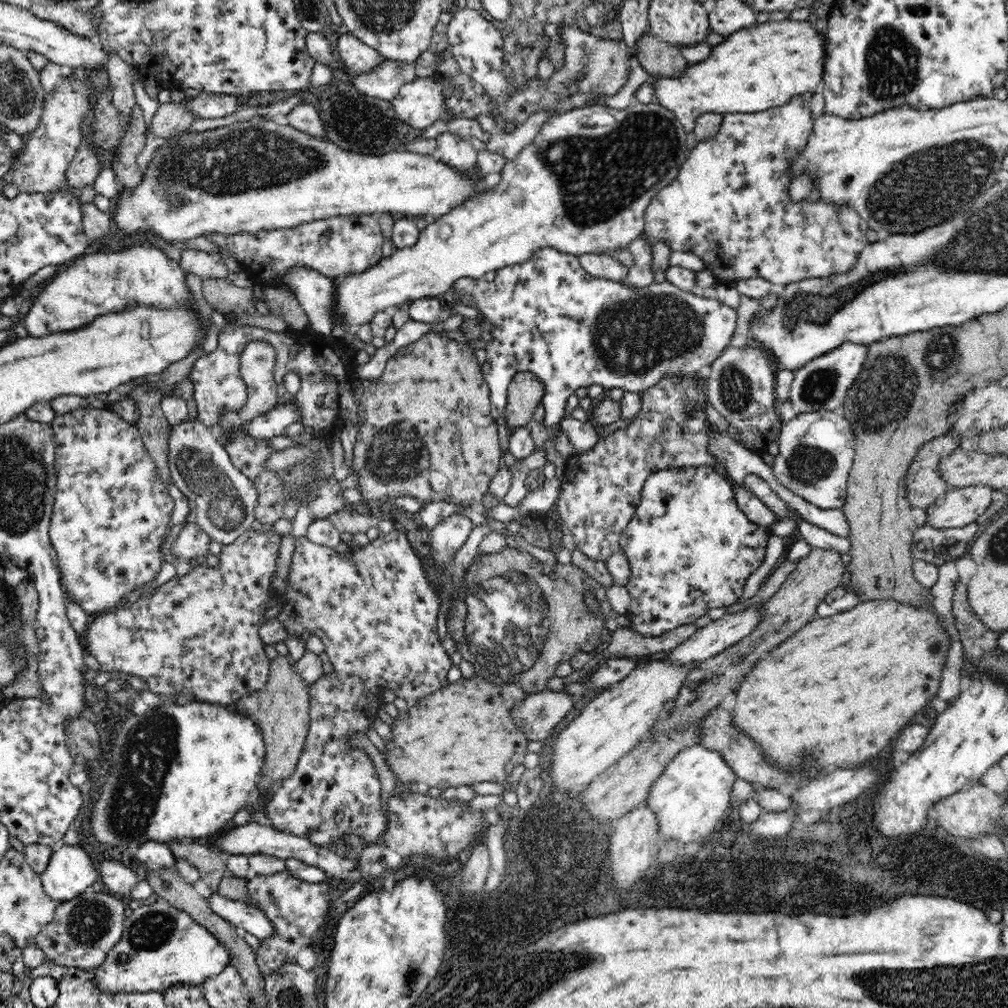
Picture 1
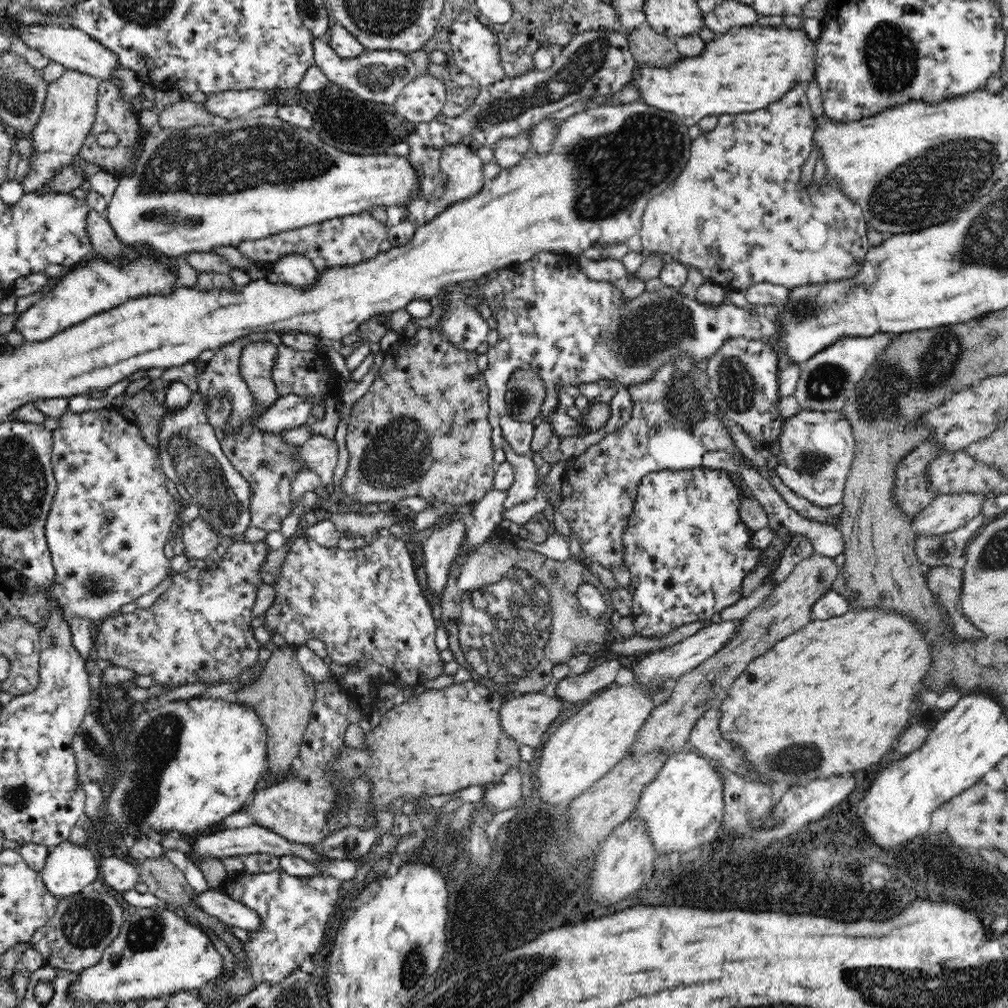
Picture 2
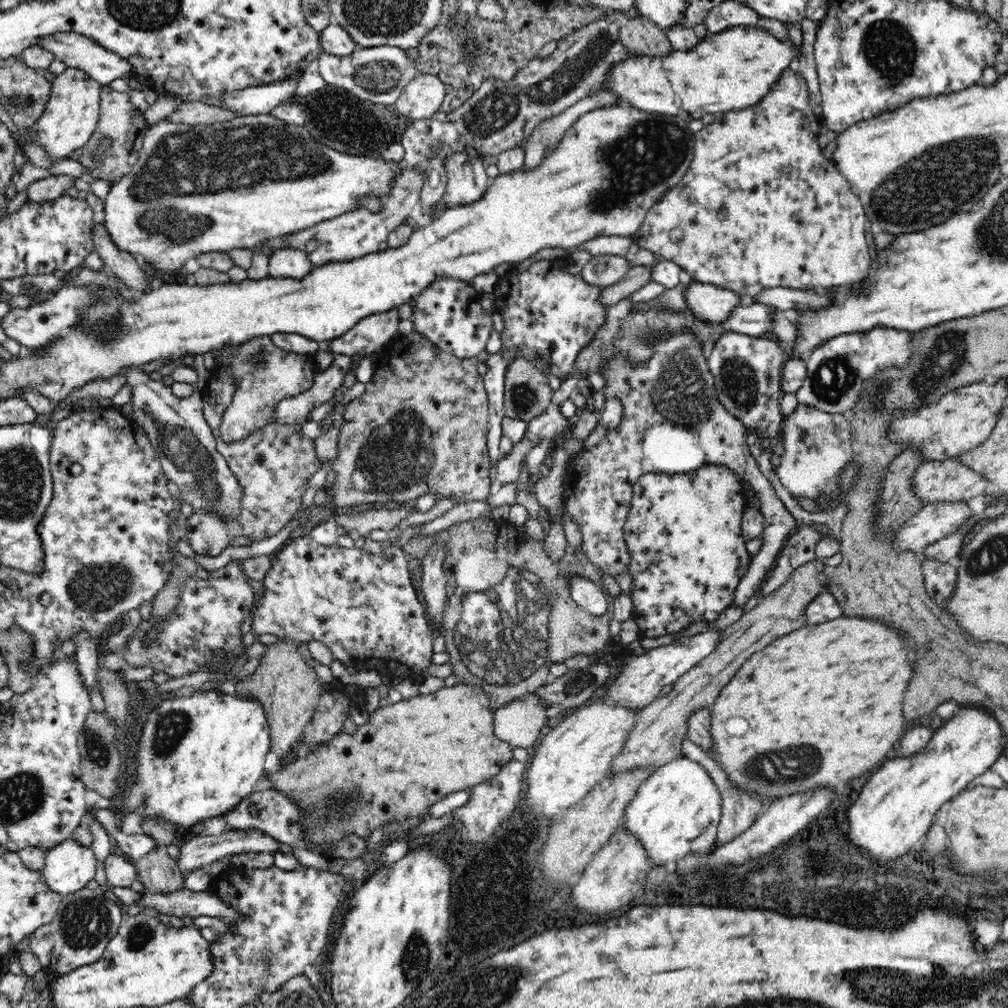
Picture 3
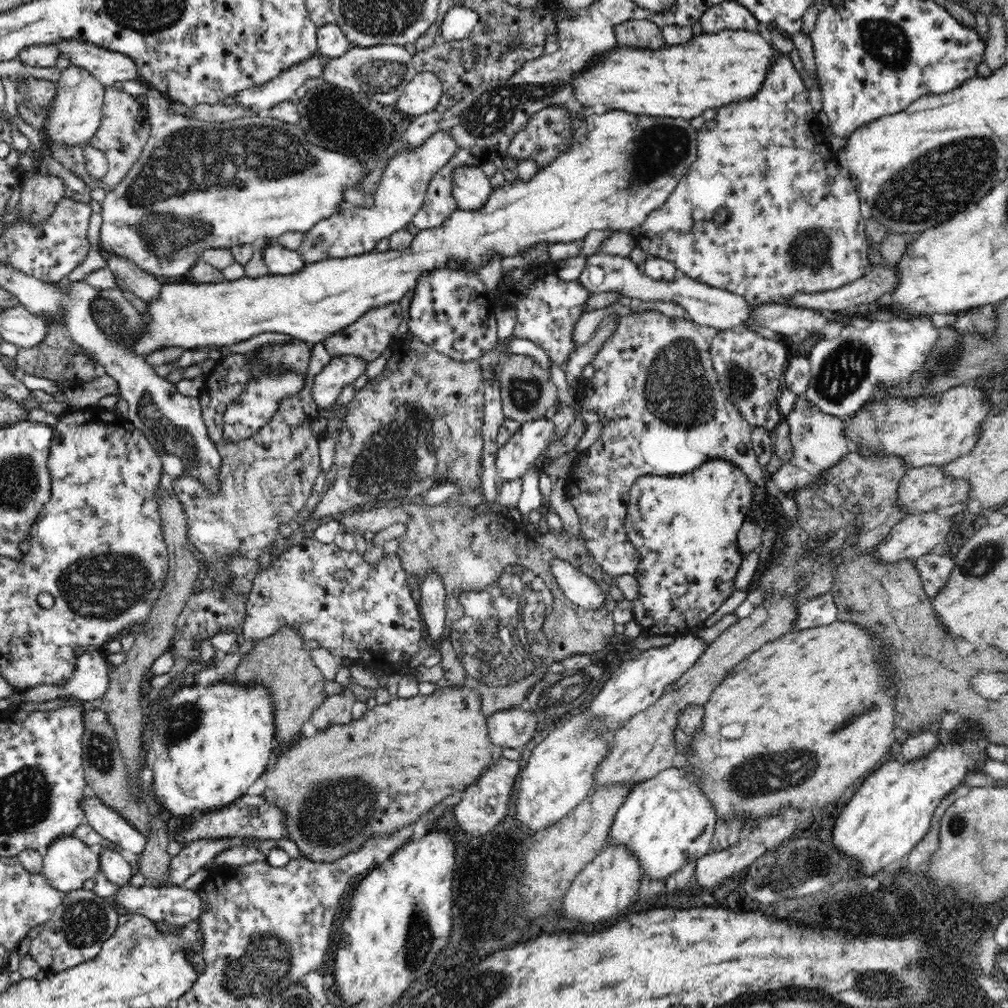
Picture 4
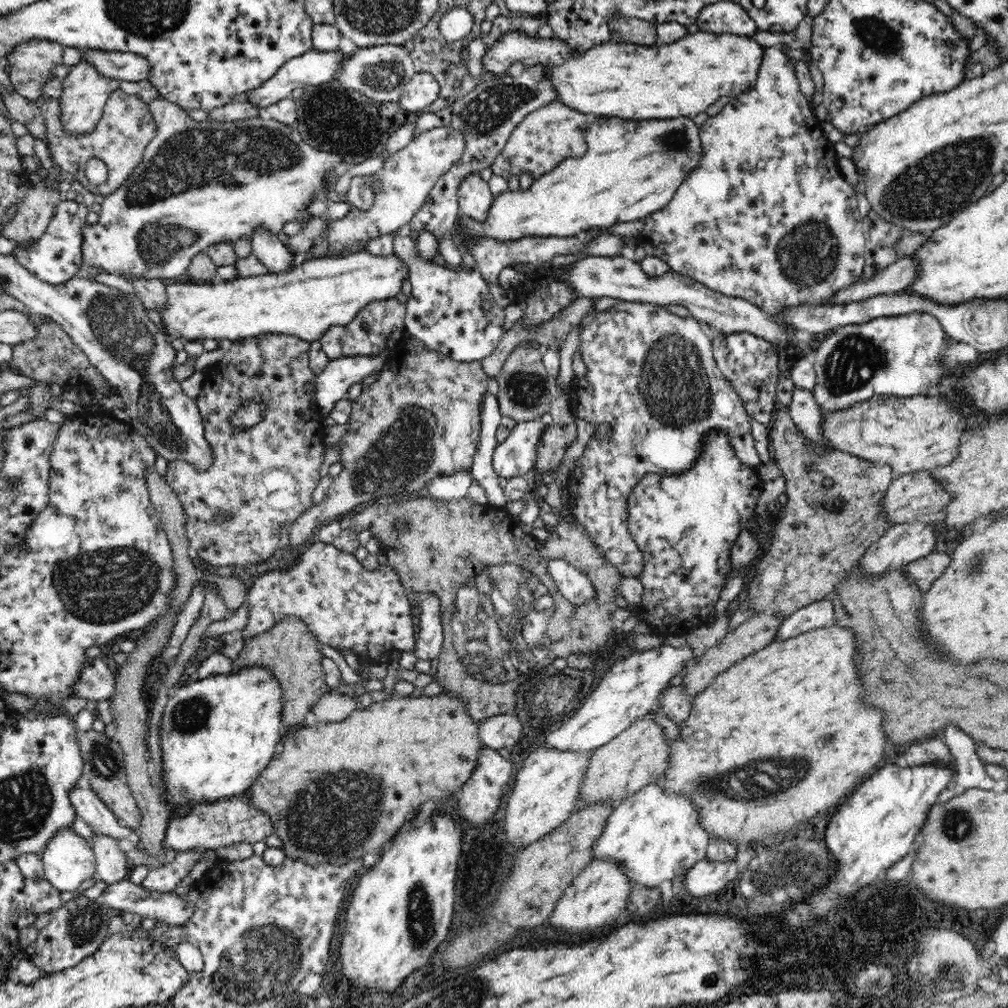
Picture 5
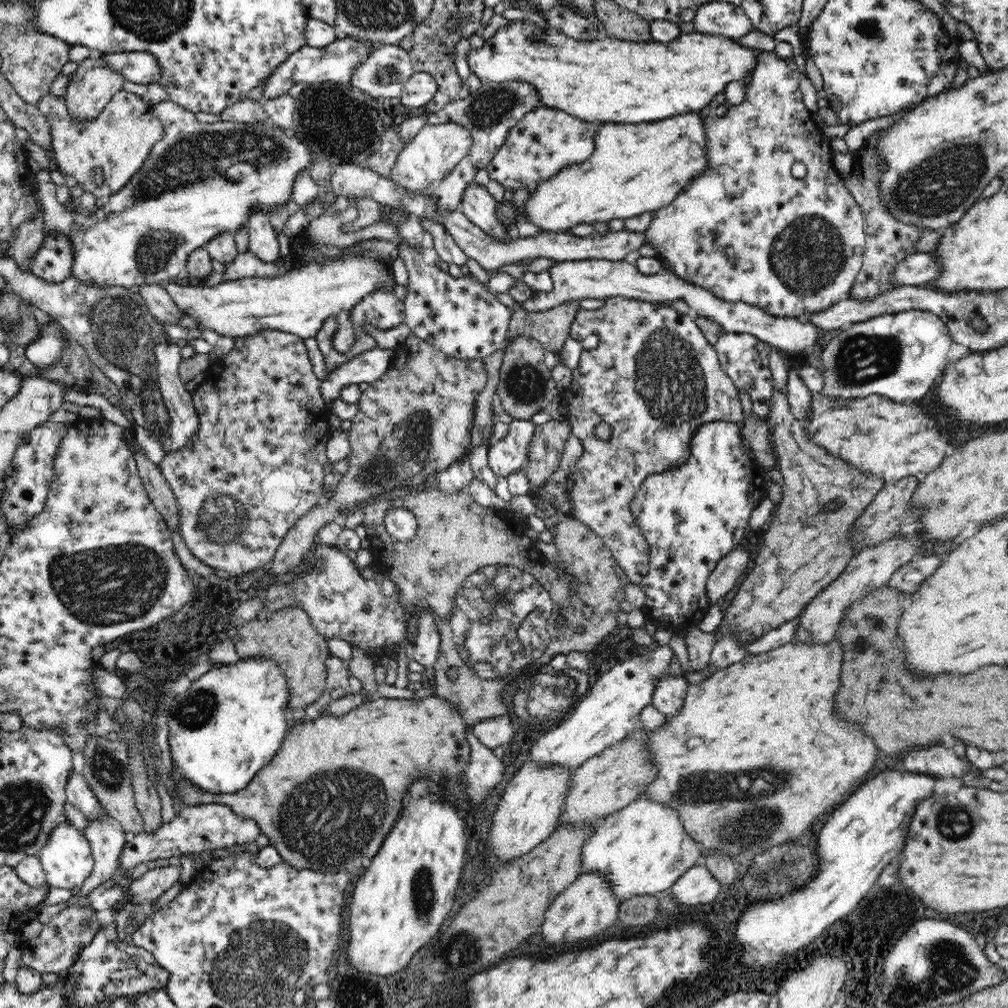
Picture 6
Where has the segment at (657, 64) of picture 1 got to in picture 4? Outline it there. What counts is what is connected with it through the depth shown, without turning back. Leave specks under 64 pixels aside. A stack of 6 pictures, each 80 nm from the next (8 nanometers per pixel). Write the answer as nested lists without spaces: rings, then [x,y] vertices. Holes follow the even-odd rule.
[[[630,19],[619,23],[614,35],[618,47],[659,50],[668,46],[662,37],[661,27],[648,19]]]

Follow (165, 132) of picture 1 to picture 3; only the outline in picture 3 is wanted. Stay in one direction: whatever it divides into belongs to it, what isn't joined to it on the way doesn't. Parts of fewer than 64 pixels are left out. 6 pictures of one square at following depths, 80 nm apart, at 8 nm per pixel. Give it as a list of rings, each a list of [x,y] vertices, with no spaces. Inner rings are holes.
[[[183,102],[180,107],[176,109],[169,116],[172,122],[179,122],[180,124],[216,124],[222,121],[227,121],[238,116],[238,112],[232,112],[226,108],[221,107],[216,102]]]

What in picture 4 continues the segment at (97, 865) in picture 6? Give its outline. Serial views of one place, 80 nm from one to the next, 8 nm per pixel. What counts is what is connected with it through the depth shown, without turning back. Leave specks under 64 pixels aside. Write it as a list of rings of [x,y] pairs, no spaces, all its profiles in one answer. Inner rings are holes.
[[[102,847],[99,850],[98,858],[99,870],[112,884],[124,886],[131,880],[135,865],[125,853]]]

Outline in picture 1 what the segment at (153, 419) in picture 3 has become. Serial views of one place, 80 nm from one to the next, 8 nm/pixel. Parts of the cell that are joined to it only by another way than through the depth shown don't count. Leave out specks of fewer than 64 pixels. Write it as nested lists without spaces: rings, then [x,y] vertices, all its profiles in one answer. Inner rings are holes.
[[[188,415],[180,424],[169,424],[168,471],[174,485],[188,500],[196,503],[198,518],[195,523],[212,541],[230,545],[251,530],[256,519],[256,486],[233,465],[215,429],[204,424],[198,415]]]

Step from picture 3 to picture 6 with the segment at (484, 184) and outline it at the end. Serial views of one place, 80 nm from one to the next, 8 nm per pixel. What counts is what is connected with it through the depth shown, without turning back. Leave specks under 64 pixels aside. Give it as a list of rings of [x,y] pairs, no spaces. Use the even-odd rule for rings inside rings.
[[[470,184],[463,192],[459,209],[489,237],[507,243],[516,235],[512,228],[504,226],[499,219],[499,204],[486,187]]]

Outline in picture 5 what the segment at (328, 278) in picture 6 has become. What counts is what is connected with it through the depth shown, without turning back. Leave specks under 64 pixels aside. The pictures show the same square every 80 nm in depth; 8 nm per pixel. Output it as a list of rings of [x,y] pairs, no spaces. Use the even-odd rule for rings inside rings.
[[[367,251],[344,254],[343,256],[310,258],[282,273],[268,273],[251,277],[235,277],[218,285],[209,282],[191,281],[166,286],[168,304],[161,311],[165,329],[172,338],[214,338],[216,341],[243,340],[266,333],[288,334],[307,340],[318,340],[330,326],[345,327],[370,302],[395,298],[402,288],[402,280],[408,278],[404,261],[396,255],[374,256]]]

